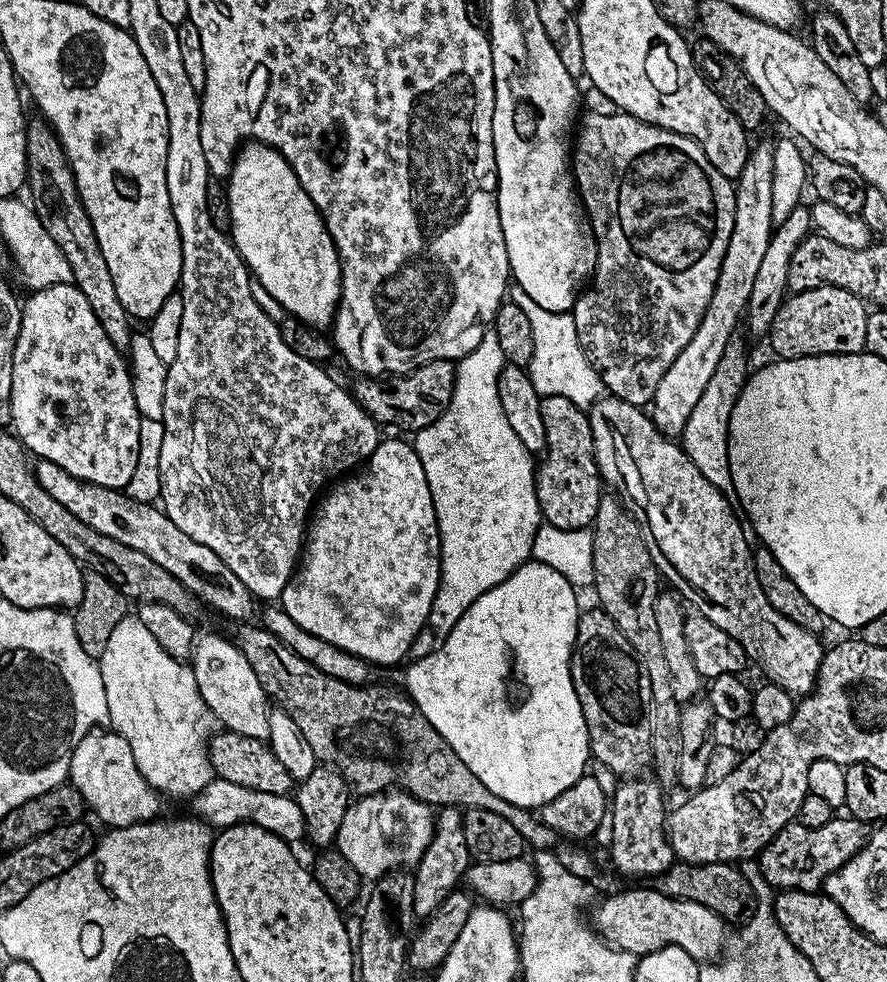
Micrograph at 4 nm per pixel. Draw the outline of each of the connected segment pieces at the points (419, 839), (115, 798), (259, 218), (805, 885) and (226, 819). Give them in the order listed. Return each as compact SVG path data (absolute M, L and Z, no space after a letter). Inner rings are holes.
M399 790L376 792L372 796L362 796L351 801L334 844L344 855L346 862L350 862L354 870L358 870L361 878L368 882L375 882L388 872L415 869L420 859L426 854L427 847L430 846L435 826L433 805L414 798L408 792Z
M93 730L78 742L74 754L70 758L70 770L68 780L82 794L85 805L89 809L96 811L96 816L102 823L108 824L109 829L129 828L135 824L146 824L149 820L157 819L161 815L160 800L161 793L157 792L142 778L138 766L134 762L134 750L130 750L130 742L122 738L122 734L115 730Z
M248 142L237 151L232 161L232 171L226 177L226 187L228 189L228 201L230 202L230 239L236 245L236 251L244 259L244 264L248 267L249 273L254 277L255 283L266 286L266 290L281 306L289 317L295 318L302 324L307 324L309 328L324 330L335 321L336 307L340 305L340 255L336 249L336 243L332 241L332 236L328 232L328 227L324 225L324 218L314 206L310 194L298 182L298 174L286 162L286 158L276 148L270 147L269 144L259 142Z
M834 818L826 826L811 828L790 823L758 853L760 872L764 880L776 890L794 892L820 892L824 880L834 874L846 861L854 858L858 850L868 841L870 828L863 820Z
M214 778L198 795L191 797L190 804L196 811L193 813L216 830L249 823L262 826L275 836L281 836L289 842L296 842L299 836L305 835L302 810L291 795L266 794L262 790L250 790L246 786L238 786L238 782L226 782Z

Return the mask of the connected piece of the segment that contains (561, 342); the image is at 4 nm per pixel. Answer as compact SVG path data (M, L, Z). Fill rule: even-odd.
M527 298L521 299L519 304L530 318L530 325L533 326L534 352L526 371L534 382L534 390L538 390L541 397L570 398L570 402L574 402L574 406L579 408L595 404L602 395L600 376L596 373L592 363L588 361L587 354L578 342L572 313L542 310L538 302ZM579 376L581 388L576 388L576 379Z

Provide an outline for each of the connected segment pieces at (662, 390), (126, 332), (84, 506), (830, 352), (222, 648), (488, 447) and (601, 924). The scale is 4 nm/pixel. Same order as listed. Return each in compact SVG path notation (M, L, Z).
M760 144L749 151L746 166L742 166L742 174L735 181L736 209L734 210L734 230L730 234L730 246L726 246L726 254L722 258L722 270L718 270L718 282L714 286L714 294L710 298L710 306L706 306L706 314L702 314L702 322L698 330L694 330L694 338L686 342L686 350L670 362L670 370L662 374L662 382L658 382L658 390L654 390L650 405L652 421L662 435L676 438L686 426L686 418L694 406L698 406L698 398L702 398L702 390L706 390L710 378L714 375L714 366L722 358L722 350L737 335L736 327L741 327L748 311L750 290L754 290L754 277L758 275L758 266L762 266L762 258L766 255L766 246L770 242L774 225L772 222L772 203L770 202L770 182L774 170L773 145Z
M35 119L27 121L26 130L26 162L28 163L26 188L27 191L32 191L31 203L34 205L34 211L42 222L46 234L54 238L66 262L70 262L72 283L78 290L82 290L82 294L86 294L86 302L90 302L90 310L94 310L94 318L102 322L102 330L106 330L106 338L114 342L114 346L120 353L127 353L134 335L133 317L129 316L122 302L118 302L118 290L114 290L114 278L110 278L106 258L102 258L102 246L98 246L98 238L86 214L86 206L82 206L82 198L78 194L76 179L68 156L64 153L62 142L47 120Z
M37 459L34 464L34 473L42 490L46 494L62 502L74 518L82 518L90 530L98 530L98 534L106 534L106 538L114 538L114 542L122 542L122 546L130 546L130 550L142 550L146 558L154 558L162 570L174 574L178 582L187 588L188 593L197 601L202 600L224 616L229 616L235 622L248 622L258 607L252 591L242 586L242 578L210 550L210 546L202 546L202 542L194 542L190 534L178 530L174 522L159 507L152 504L143 504L127 491L119 488L107 488L97 484L87 484L70 475L62 466L49 460Z
M827 284L817 288L808 288L804 292L792 292L781 304L778 314L774 314L774 322L770 329L772 348L780 358L795 358L797 356L845 356L855 352L865 351L866 322L869 309L865 301L852 292L835 288Z
M201 631L192 645L190 667L194 682L198 682L198 694L202 694L202 702L210 706L217 721L227 731L267 741L270 734L270 697L262 682L258 682L254 666L246 662L246 654L238 650L236 643L216 632Z
M485 331L482 342L456 364L450 406L446 406L443 414L430 422L430 426L422 429L422 437L428 444L415 445L418 458L422 458L422 470L426 470L426 482L430 486L440 531L440 585L434 594L434 606L430 606L427 623L437 638L448 636L450 630L458 626L458 618L462 618L486 590L498 586L510 573L528 563L536 532L542 523L533 453L518 442L518 434L514 434L510 422L506 422L502 398L498 396L498 378L505 363L495 333Z
M632 888L629 892L616 892L613 896L606 897L597 906L596 913L590 916L590 920L595 931L599 932L607 943L637 958L650 954L654 950L662 950L666 946L678 946L686 950L686 954L690 954L690 958L694 958L697 962L712 962L726 948L726 935L724 936L726 921L722 917L698 902L679 900L667 896L662 890L656 889L655 892L652 888Z

